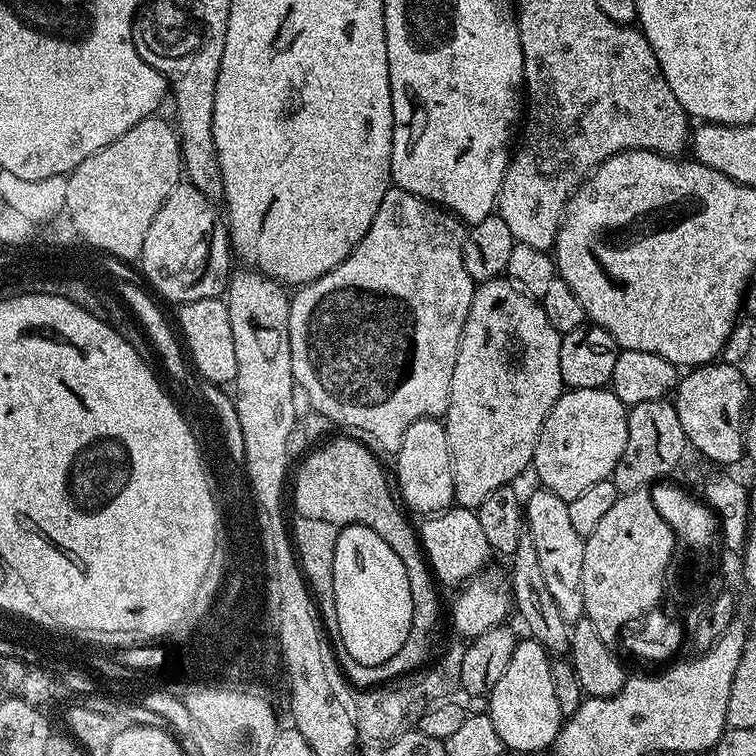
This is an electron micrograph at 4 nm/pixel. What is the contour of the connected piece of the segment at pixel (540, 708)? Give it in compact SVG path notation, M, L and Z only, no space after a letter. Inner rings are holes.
M521 639L510 657L510 666L506 666L506 674L498 678L498 686L487 697L487 715L492 717L494 730L498 730L498 738L502 738L509 753L551 749L560 735L562 717L554 695L554 678L550 678L551 665L549 652L537 640Z

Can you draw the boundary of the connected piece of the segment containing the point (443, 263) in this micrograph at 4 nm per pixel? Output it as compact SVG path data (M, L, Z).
M389 187L386 198L382 198L382 206L378 206L378 214L374 214L374 222L370 222L370 230L358 242L358 246L334 270L322 274L312 284L295 289L288 305L288 329L290 330L290 354L292 355L292 377L297 385L306 390L311 411L326 414L333 426L340 424L344 428L357 428L365 432L377 449L395 454L402 446L402 438L408 427L419 420L440 418L448 411L450 402L450 386L454 378L454 362L460 349L460 335L466 326L466 318L470 314L470 302L474 291L474 282L470 274L466 274L466 266L462 262L464 234L466 228L459 216L443 209L430 200L410 194L406 190Z

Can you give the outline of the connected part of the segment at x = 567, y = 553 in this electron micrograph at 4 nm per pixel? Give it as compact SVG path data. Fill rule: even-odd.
M536 490L532 497L527 497L524 504L526 517L526 535L534 542L534 551L538 554L538 567L550 589L558 611L569 626L585 619L584 595L582 594L582 554L585 537L574 530L570 522L568 501L558 498L558 494Z

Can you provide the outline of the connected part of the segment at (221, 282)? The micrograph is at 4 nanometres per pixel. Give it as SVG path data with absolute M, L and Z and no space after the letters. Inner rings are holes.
M181 182L162 202L162 210L154 214L154 222L146 230L146 242L142 242L138 267L152 283L151 291L157 297L165 296L179 306L202 298L223 297L232 260L228 226L217 201L206 198L192 184Z

